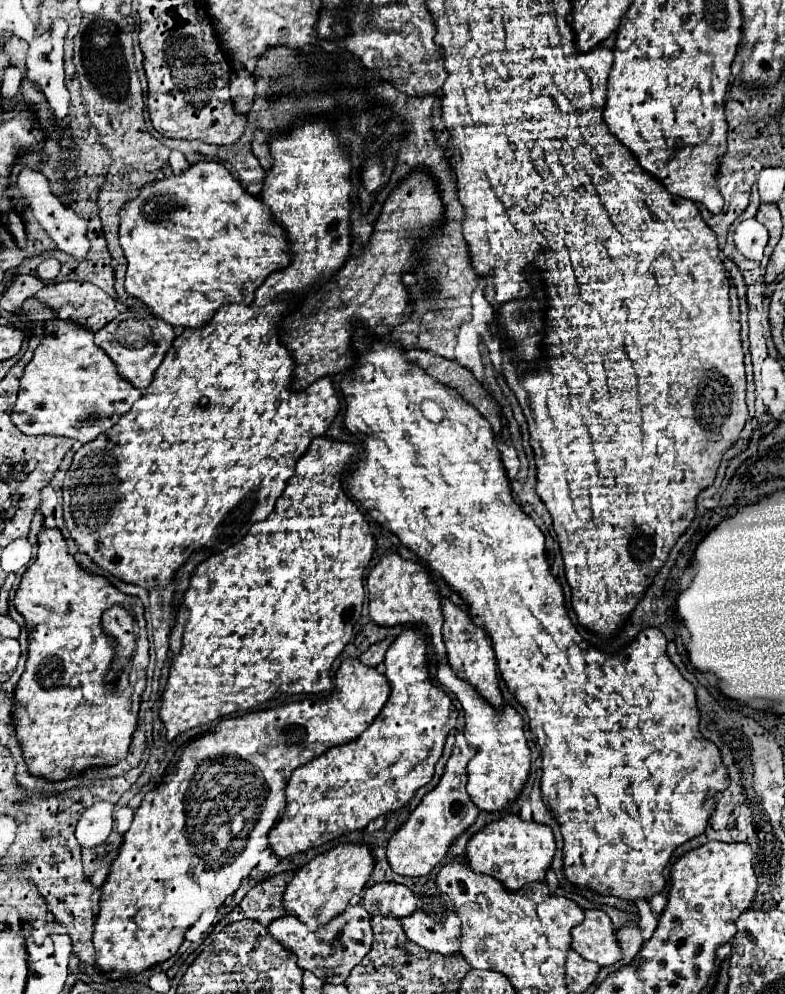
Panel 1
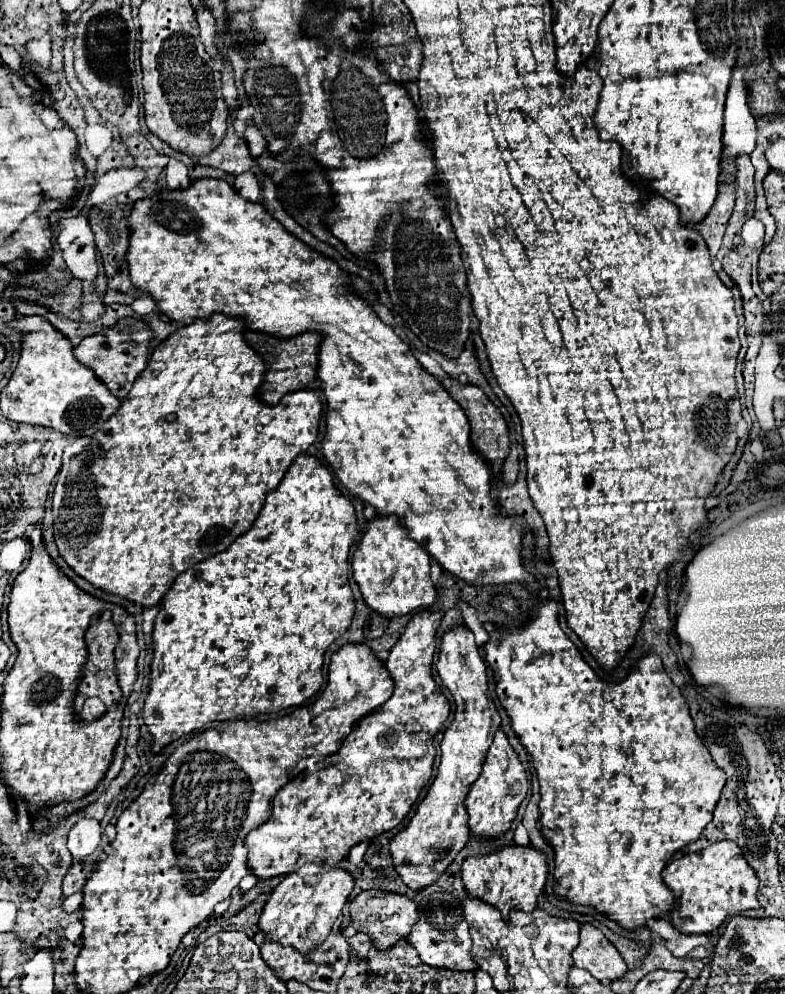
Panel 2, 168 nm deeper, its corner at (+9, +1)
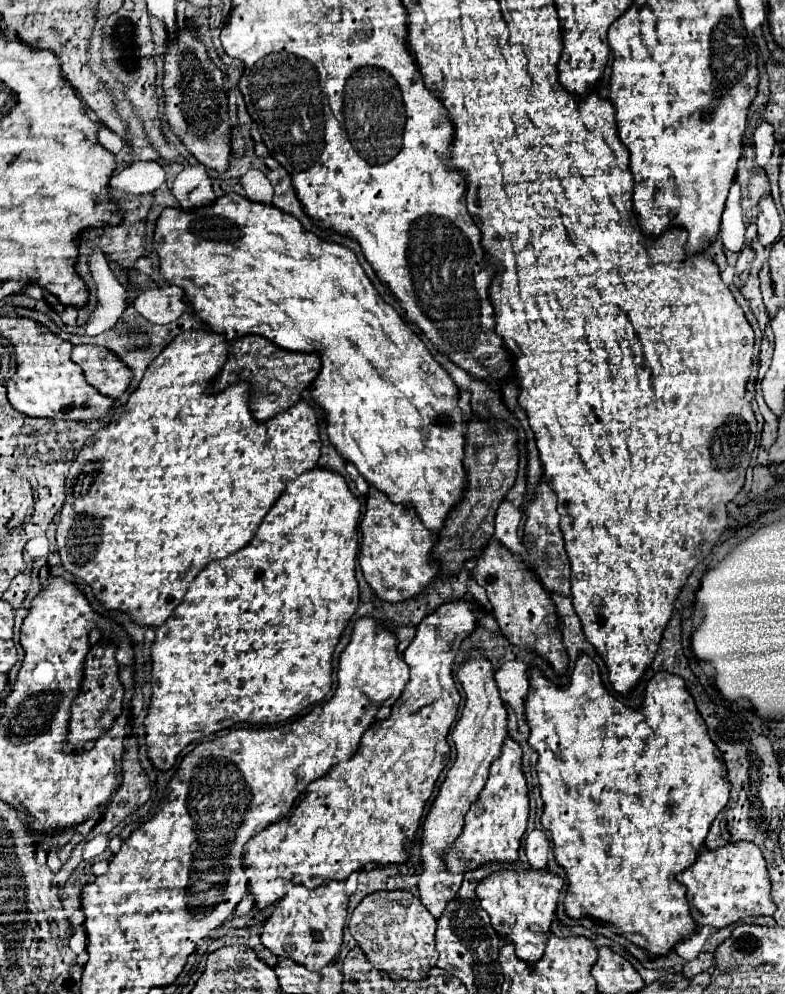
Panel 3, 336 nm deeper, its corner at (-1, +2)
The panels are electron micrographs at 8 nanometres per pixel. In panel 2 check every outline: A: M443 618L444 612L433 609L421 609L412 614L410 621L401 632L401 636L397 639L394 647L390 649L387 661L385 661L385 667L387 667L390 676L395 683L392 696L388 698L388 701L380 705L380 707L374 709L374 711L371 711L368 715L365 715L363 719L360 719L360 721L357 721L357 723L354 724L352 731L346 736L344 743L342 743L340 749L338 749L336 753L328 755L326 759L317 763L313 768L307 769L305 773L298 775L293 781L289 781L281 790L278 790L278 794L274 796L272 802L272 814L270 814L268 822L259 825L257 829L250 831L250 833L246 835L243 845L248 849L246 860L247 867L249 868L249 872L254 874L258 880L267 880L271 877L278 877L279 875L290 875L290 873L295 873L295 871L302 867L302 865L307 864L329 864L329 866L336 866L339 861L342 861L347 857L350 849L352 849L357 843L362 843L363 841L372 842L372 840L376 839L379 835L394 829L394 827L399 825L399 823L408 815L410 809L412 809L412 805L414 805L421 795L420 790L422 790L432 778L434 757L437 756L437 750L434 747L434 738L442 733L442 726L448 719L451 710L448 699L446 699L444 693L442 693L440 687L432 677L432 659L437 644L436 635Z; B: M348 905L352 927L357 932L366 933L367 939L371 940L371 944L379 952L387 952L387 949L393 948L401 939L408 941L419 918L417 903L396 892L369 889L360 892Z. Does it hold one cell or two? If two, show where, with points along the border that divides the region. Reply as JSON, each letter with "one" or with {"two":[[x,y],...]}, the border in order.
{"A":"one","B":"one"}

